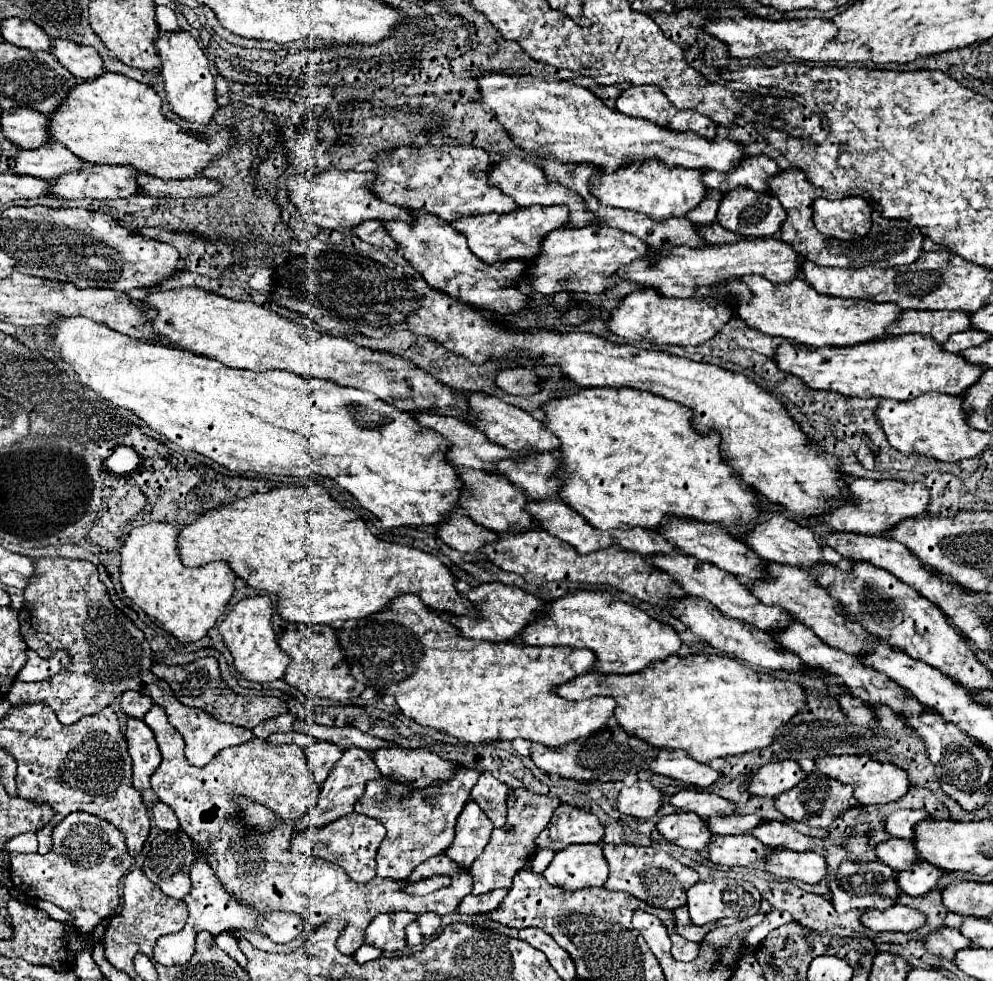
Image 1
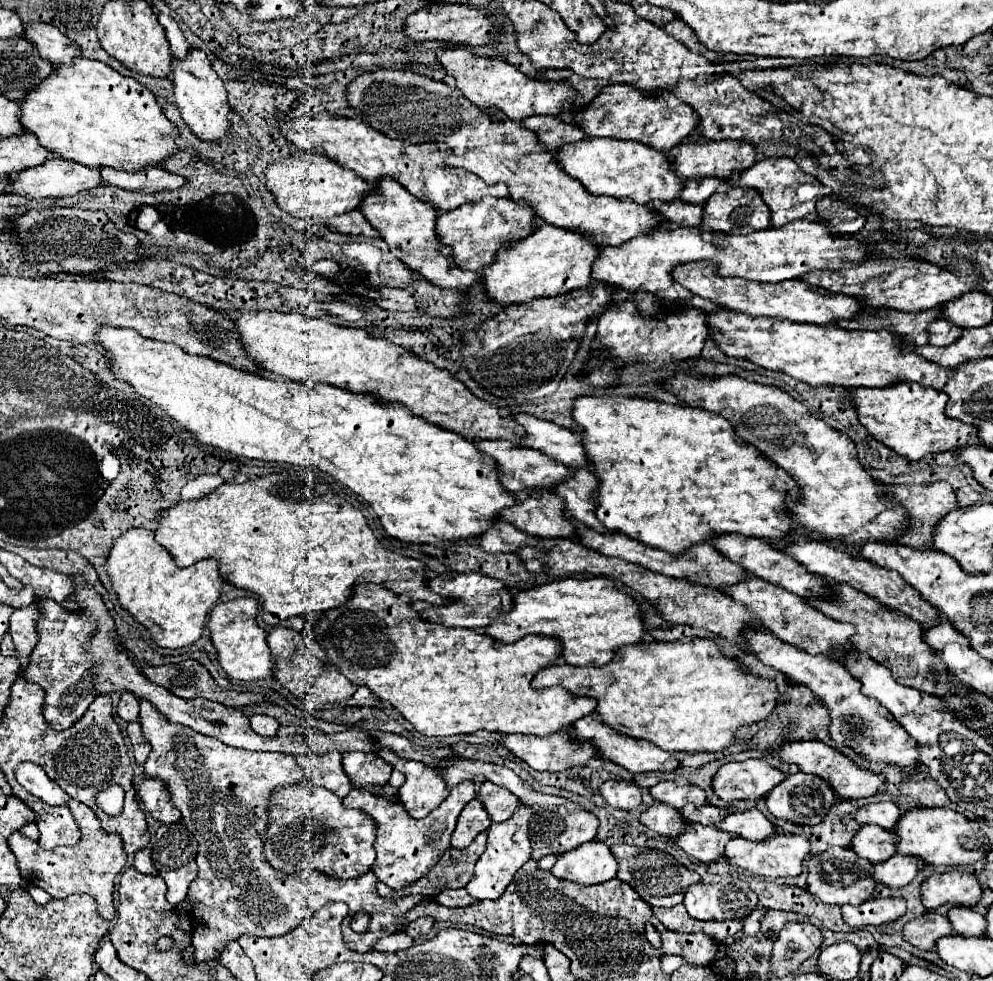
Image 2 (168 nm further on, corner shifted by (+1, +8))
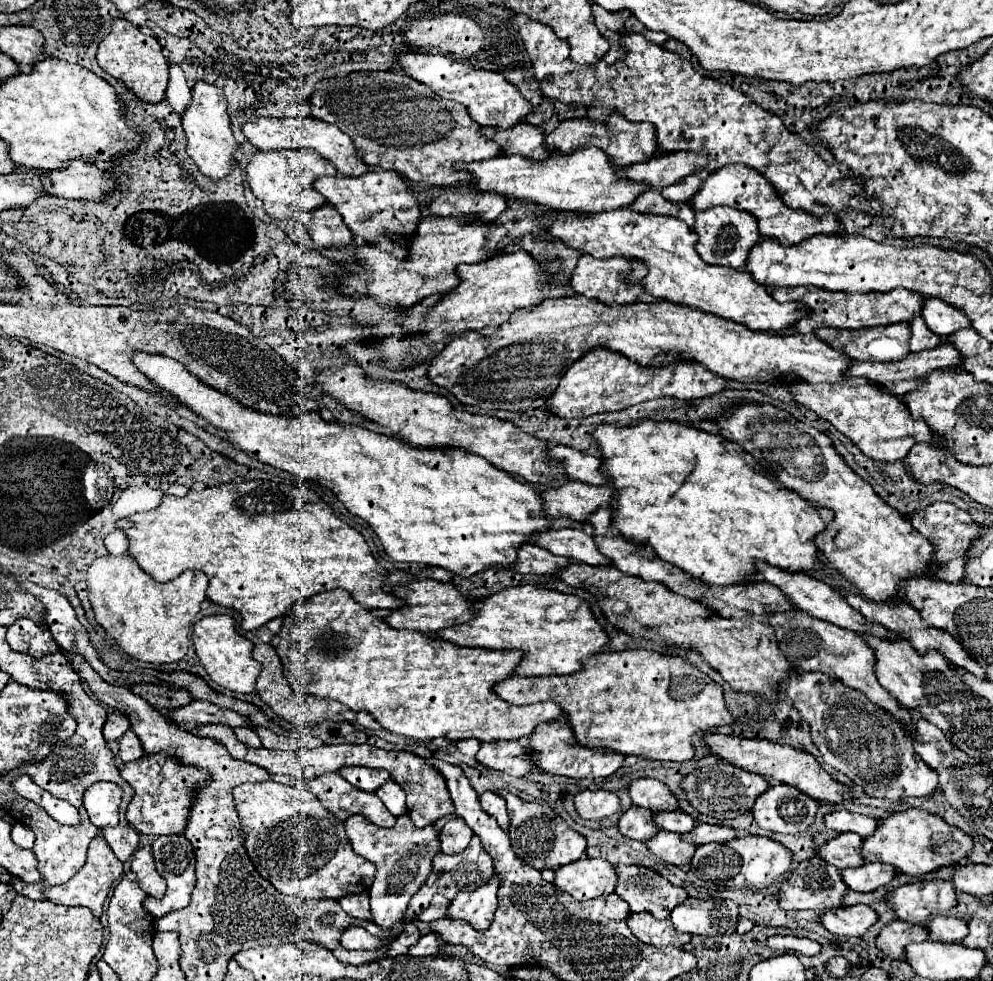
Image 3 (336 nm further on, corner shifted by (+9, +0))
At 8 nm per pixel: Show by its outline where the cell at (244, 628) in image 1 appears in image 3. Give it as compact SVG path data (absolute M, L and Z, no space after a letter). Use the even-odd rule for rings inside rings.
M212 615L212 617L200 619L194 625L192 641L194 641L194 649L196 649L200 663L204 665L206 673L210 675L214 683L218 683L220 687L228 691L244 693L244 695L256 689L256 677L260 675L260 663L252 659L254 645L236 631L234 619L230 615Z

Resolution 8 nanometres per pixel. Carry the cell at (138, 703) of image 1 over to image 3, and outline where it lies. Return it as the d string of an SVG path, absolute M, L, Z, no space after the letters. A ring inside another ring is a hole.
M112 713L112 715L108 715L108 719L106 719L106 723L104 723L104 741L106 743L112 743L112 741L116 741L120 735L124 735L126 733L126 729L130 729L130 723L128 723L128 719L122 715L122 713Z

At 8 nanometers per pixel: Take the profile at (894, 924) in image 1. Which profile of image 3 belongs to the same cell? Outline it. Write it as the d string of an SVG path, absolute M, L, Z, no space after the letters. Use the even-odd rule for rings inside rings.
M852 905L852 907L836 907L816 915L816 921L824 925L834 935L846 937L860 937L866 933L870 925L878 921L878 915L866 905Z

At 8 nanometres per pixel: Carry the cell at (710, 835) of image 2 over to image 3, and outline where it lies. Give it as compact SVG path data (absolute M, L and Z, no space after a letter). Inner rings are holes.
M658 831L654 839L646 841L646 847L650 849L652 855L662 859L664 863L670 863L676 867L688 865L696 849L692 843L686 843L680 835L674 835L670 831Z

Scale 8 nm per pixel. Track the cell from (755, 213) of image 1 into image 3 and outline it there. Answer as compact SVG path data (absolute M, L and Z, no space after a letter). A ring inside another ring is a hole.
M714 207L706 211L696 213L696 225L694 231L698 233L696 251L708 265L722 265L730 269L744 269L746 267L746 251L754 247L762 239L758 233L756 219L746 211L736 211L732 207Z

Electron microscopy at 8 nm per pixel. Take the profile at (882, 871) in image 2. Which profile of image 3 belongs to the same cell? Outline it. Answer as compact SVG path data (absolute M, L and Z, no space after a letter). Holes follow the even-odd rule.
M866 863L856 869L846 869L842 871L842 881L846 883L848 889L852 891L874 891L876 887L888 885L894 879L896 871L890 865L882 863Z

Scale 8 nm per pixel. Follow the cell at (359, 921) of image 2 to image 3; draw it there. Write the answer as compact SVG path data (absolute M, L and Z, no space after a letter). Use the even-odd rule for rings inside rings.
M354 815L346 821L346 833L348 839L356 851L356 855L362 855L364 859L372 861L376 865L376 877L370 887L370 911L372 911L372 921L382 927L384 931L390 933L388 939L374 937L364 928L350 926L341 935L340 943L346 949L364 949L364 951L376 951L390 941L394 941L404 927L406 921L406 907L410 905L412 895L420 889L420 885L426 881L430 875L432 867L432 857L440 853L440 839L438 831L434 825L428 825L424 829L416 829L410 823L408 815L400 815L396 819L396 825L392 829L382 829L372 823L366 823L362 815Z

